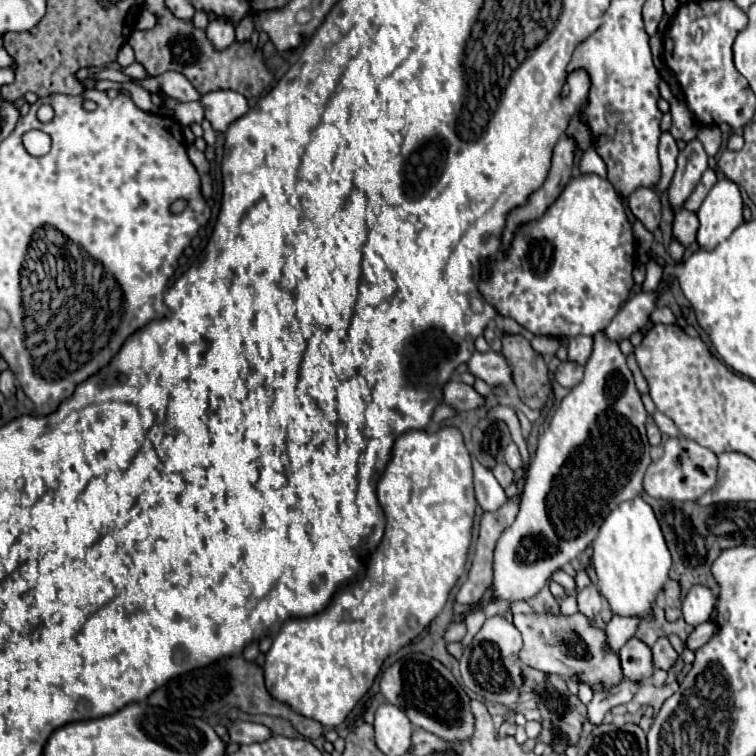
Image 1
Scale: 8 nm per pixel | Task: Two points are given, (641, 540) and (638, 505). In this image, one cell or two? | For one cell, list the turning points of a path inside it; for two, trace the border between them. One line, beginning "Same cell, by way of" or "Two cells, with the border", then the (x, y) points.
Same cell, by way of (636, 523)

